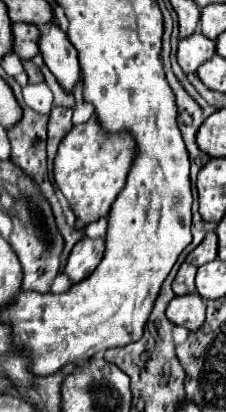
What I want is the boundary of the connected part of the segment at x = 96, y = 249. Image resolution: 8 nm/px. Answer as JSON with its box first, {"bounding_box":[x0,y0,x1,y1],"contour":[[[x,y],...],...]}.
{"bounding_box":[64,238,104,284],"contour":[[[82,238],[70,252],[68,262],[64,266],[64,274],[76,284],[82,282],[84,278],[88,278],[88,274],[92,274],[92,270],[100,264],[100,258],[104,256],[104,240],[96,238]]]}

